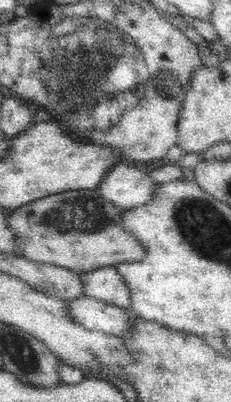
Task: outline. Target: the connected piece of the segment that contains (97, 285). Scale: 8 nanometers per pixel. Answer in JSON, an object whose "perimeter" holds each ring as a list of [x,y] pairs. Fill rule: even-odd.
{"perimeter":[[[103,267],[82,273],[81,276],[82,287],[85,287],[87,297],[114,304],[115,307],[129,308],[130,288],[115,267]]]}

